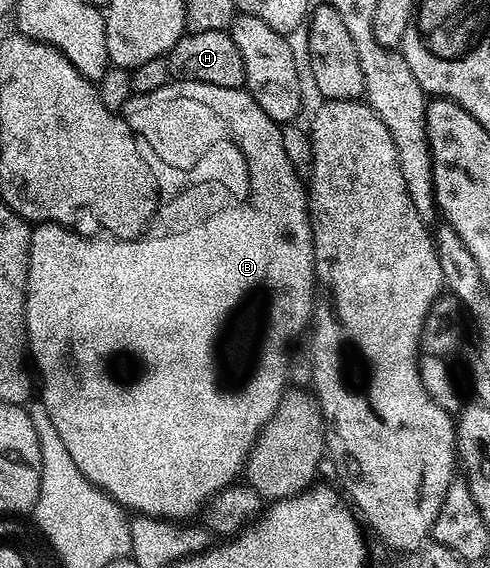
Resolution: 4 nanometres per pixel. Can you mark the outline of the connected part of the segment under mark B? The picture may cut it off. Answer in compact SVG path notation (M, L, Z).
M186 79L168 81L146 95L134 94L125 102L123 118L137 142L150 144L149 155L163 157L159 163L183 167L197 161L201 167L201 183L227 185L229 205L238 208L220 212L186 234L178 233L176 237L168 235L165 239L149 243L116 237L86 237L57 223L36 224L31 230L29 276L25 286L25 332L29 335L27 351L36 374L37 371L41 374L39 402L47 409L47 417L51 417L67 453L71 453L71 461L79 465L79 473L107 492L126 512L149 515L155 519L189 521L213 496L230 486L236 475L238 478L242 474L258 433L267 425L287 390L285 378L289 375L289 346L304 327L306 330L310 326L314 317L315 280L307 187L295 173L291 161L287 161L281 127L271 121L271 117L255 105L249 92L241 87L220 87Z

